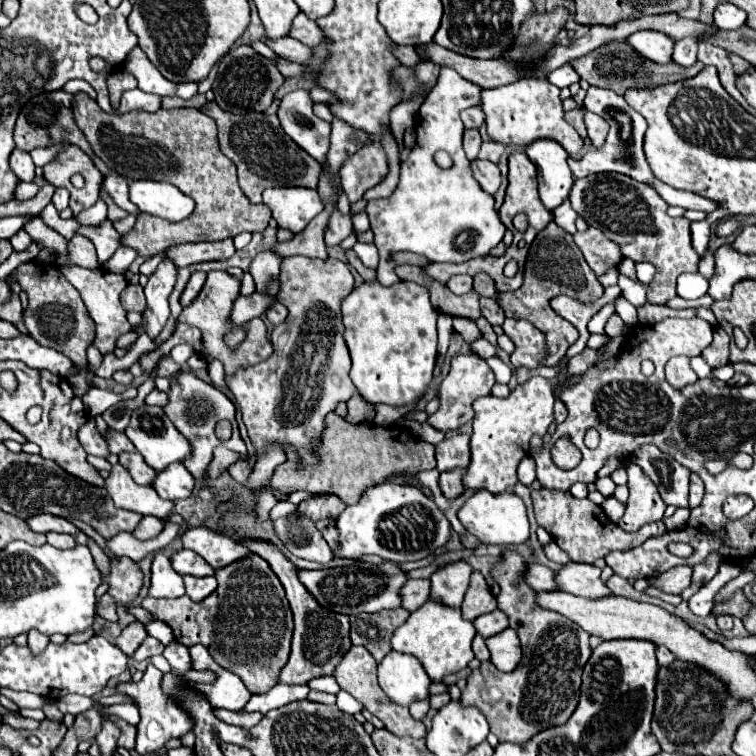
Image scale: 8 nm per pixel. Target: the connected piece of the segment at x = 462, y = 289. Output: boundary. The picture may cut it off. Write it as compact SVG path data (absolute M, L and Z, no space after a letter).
M455 275L447 281L447 287L457 293L457 295L463 295L463 293L469 293L473 289L473 279L469 275Z

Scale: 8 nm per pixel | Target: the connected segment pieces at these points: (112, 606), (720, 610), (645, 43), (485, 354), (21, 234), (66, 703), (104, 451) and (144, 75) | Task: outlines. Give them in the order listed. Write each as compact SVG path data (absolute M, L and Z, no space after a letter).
M105 593L98 601L95 615L102 617L109 622L118 621L116 603L108 593Z
M741 589L737 593L733 593L727 601L723 603L715 603L711 609L711 615L733 615L733 617L745 617L749 611L749 601L745 599L745 595L741 595Z
M639 31L633 33L629 39L631 47L641 53L643 57L655 61L655 63L669 63L675 41L659 31Z
M487 339L475 341L475 343L471 345L471 351L477 353L479 357L483 357L483 359L489 359L489 357L495 357L495 355L497 355L497 347L491 345Z
M21 229L11 237L11 245L13 245L15 251L25 251L31 245L31 237Z
M65 695L63 701L57 701L57 707L63 713L71 713L71 715L79 715L87 709L93 707L93 699L85 697L85 695Z
M85 423L85 425L79 429L79 441L81 441L81 445L85 447L85 451L87 451L89 455L99 455L99 457L109 455L107 443L105 443L103 437L99 435L95 423Z
M135 47L127 61L125 61L125 71L133 73L135 79L139 81L139 89L145 93L155 93L161 97L175 97L175 83L167 81L163 75L159 75L159 71L155 69L155 65L147 59L147 55Z

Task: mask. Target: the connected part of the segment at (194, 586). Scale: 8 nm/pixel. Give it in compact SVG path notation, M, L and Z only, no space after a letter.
M183 577L185 587L187 587L187 595L193 601L203 601L207 595L211 595L217 589L217 581L215 577Z

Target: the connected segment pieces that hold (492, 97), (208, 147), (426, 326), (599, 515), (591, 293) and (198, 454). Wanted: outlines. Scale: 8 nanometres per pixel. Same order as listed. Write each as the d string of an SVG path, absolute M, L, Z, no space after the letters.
M529 77L511 85L483 89L481 107L485 111L487 133L493 141L499 141L503 145L525 147L541 137L547 137L561 143L569 155L577 155L583 149L579 133L563 117L565 111L561 107L559 89L543 77Z
M85 93L75 95L73 103L73 113L79 129L85 133L89 139L93 153L113 171L119 175L125 175L127 179L153 179L153 181L165 181L181 189L185 195L189 195L195 201L195 211L191 217L179 221L179 223L169 223L159 217L151 217L147 213L139 213L135 227L131 233L121 235L121 245L127 245L137 251L139 257L153 257L161 251L165 251L169 245L181 245L181 243L201 243L201 241L219 241L227 237L235 237L237 233L249 231L257 233L263 231L271 219L271 211L267 205L251 203L245 193L241 191L237 183L237 171L235 165L219 151L217 143L217 125L211 117L201 113L199 109L159 109L155 113L147 111L131 111L131 113L115 113L109 115L105 111L99 111L99 105Z
M369 281L355 287L347 295L347 299L341 301L341 315L345 327L343 331L345 345L353 361L349 377L367 403L373 405L385 403L385 405L401 407L413 403L417 397L421 397L427 391L437 361L437 327L435 327L437 311L431 307L429 291L425 287L407 281L383 287L379 281Z
M539 489L539 491L531 491L531 499L533 499L535 519L537 519L539 527L543 527L553 537L553 541L563 551L569 553L571 561L577 561L577 563L593 563L595 559L605 557L607 553L617 551L617 549L629 551L633 547L641 545L643 541L647 541L649 537L665 533L663 521L655 521L635 533L627 533L627 531L619 529L619 525L611 523L599 505L591 503L589 499L575 499L569 491Z
M549 223L533 241L529 249L529 257L525 263L525 281L517 291L501 293L499 303L507 317L525 319L533 323L543 335L547 343L547 357L541 361L545 367L555 367L559 359L565 355L567 347L577 341L577 329L563 317L559 317L549 301L557 295L569 295L583 303L591 303L603 295L603 285L597 281L591 267L585 263L579 247L575 245L573 237L559 229L559 225Z
M181 371L181 375L175 375L171 379L169 401L163 407L163 411L167 411L167 417L173 421L175 429L179 429L179 433L183 433L187 441L191 441L193 451L191 451L191 457L183 459L183 465L187 467L187 471L191 471L195 479L207 479L207 465L213 459L213 449L219 445L219 439L215 437L215 425L219 421L227 419L233 425L233 437L229 439L227 447L235 451L243 451L243 449L247 451L245 443L239 437L239 429L235 421L235 405L231 403L231 399L219 389L215 389L211 383L205 383L203 379L195 377L191 371Z

